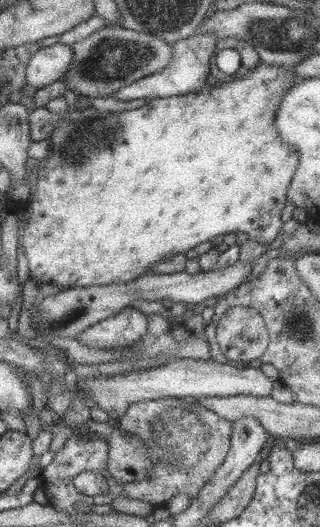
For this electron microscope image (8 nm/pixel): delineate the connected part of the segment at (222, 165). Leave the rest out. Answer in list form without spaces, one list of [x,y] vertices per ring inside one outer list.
[[[261,62],[256,67],[254,67],[254,69],[251,69],[250,73],[247,73],[244,77],[241,78],[234,78],[234,81],[220,82],[211,80],[208,85],[202,86],[198,91],[193,91],[184,95],[149,99],[142,107],[132,110],[124,110],[122,112],[104,112],[102,114],[95,115],[95,117],[90,117],[88,120],[86,120],[86,122],[73,124],[73,121],[69,118],[68,110],[65,114],[59,114],[61,117],[61,124],[52,132],[52,135],[48,137],[48,141],[50,141],[49,146],[51,153],[48,155],[48,158],[42,159],[38,165],[36,195],[34,196],[30,205],[29,201],[27,201],[27,207],[25,210],[17,209],[16,213],[16,219],[19,225],[18,239],[29,261],[30,278],[36,281],[40,281],[42,284],[64,287],[65,289],[106,286],[109,284],[130,284],[131,282],[136,282],[136,280],[138,280],[140,277],[144,276],[147,273],[148,267],[151,263],[167,259],[176,253],[184,253],[189,249],[193,249],[193,247],[196,247],[196,245],[202,243],[203,241],[213,242],[216,236],[220,235],[221,233],[244,231],[244,233],[249,235],[249,239],[254,239],[254,241],[258,241],[258,243],[271,244],[276,239],[276,237],[279,236],[279,232],[282,230],[282,225],[285,224],[281,221],[282,211],[284,210],[284,207],[286,207],[288,199],[287,191],[290,188],[292,179],[294,178],[299,163],[296,147],[292,147],[290,143],[284,143],[284,141],[278,137],[278,131],[276,131],[276,124],[274,121],[281,101],[284,99],[288,88],[292,87],[292,84],[297,80],[297,78],[298,77],[294,73],[292,67],[275,66]]]

